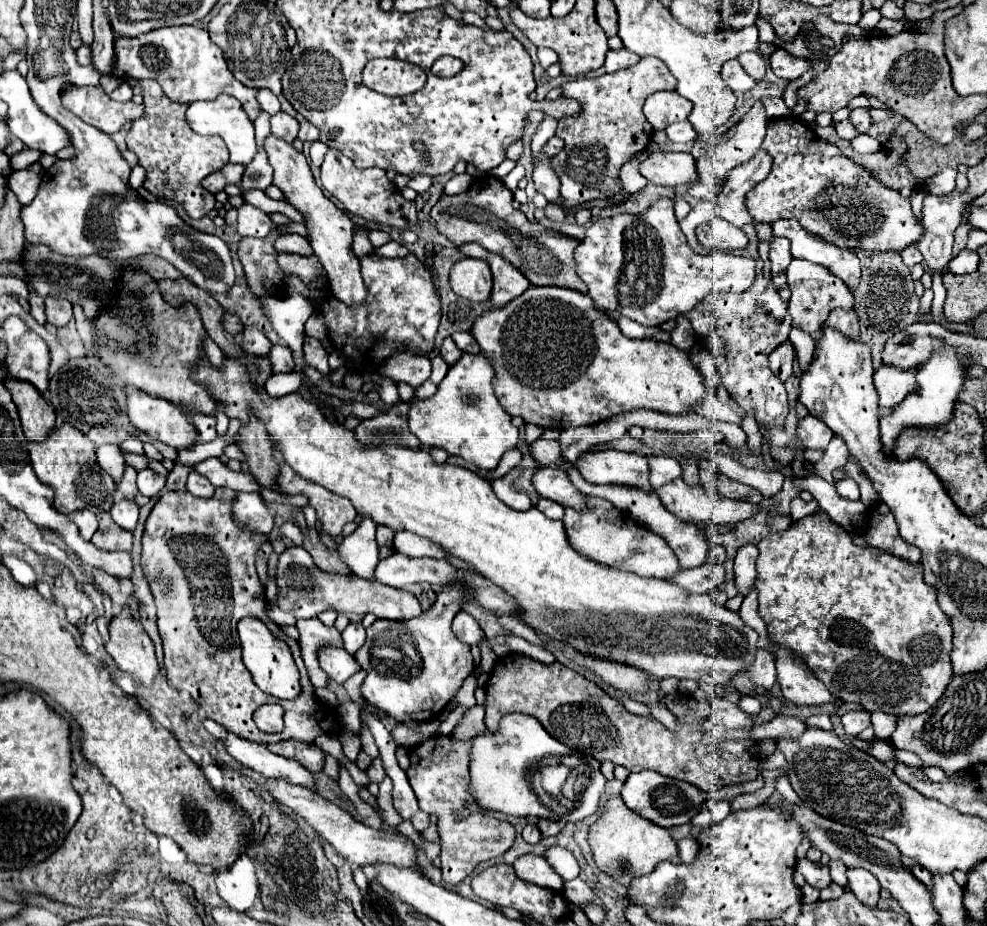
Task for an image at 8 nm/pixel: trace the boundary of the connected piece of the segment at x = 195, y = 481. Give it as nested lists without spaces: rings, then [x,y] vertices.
[[[190,472],[188,474],[188,484],[186,484],[186,490],[198,498],[210,498],[214,494],[214,486],[198,472]]]

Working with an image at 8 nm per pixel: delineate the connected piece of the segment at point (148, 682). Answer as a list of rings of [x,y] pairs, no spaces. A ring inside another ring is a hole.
[[[130,606],[122,608],[110,620],[110,640],[106,652],[114,658],[120,670],[132,674],[142,686],[152,686],[158,674],[154,644]]]

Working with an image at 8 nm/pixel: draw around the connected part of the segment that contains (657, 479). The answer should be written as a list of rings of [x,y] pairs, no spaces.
[[[646,456],[650,464],[650,484],[654,488],[660,488],[662,484],[678,478],[682,474],[680,462],[670,456]]]

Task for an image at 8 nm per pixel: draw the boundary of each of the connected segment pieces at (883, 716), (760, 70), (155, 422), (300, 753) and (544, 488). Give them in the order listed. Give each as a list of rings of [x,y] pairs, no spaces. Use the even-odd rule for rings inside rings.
[[[870,712],[870,720],[872,720],[872,726],[874,726],[874,732],[876,732],[876,738],[890,738],[894,728],[896,728],[896,716],[890,716],[886,712]]]
[[[744,52],[744,54],[738,56],[738,60],[740,60],[740,64],[744,66],[744,70],[754,80],[762,80],[764,78],[764,74],[766,74],[766,62],[764,62],[764,58],[760,54],[756,54],[756,52]]]
[[[128,392],[128,418],[140,432],[176,450],[190,448],[198,436],[196,426],[178,406],[146,392]]]
[[[290,738],[290,740],[270,744],[268,750],[272,754],[280,754],[284,758],[298,760],[310,772],[318,772],[324,768],[324,752],[316,744],[308,744],[308,742],[300,742],[300,740]]]
[[[540,468],[532,476],[532,486],[536,488],[536,492],[542,498],[548,498],[548,500],[554,500],[562,506],[572,506],[578,510],[586,508],[584,496],[574,488],[574,484],[570,484],[564,470]]]

